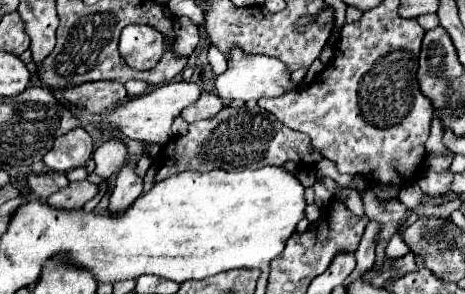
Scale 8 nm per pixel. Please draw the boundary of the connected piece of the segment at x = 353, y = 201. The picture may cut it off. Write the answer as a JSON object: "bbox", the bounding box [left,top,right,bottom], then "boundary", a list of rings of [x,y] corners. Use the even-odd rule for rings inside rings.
{"bbox":[335,186,364,218],"boundary":[[[339,186],[337,192],[335,193],[337,198],[343,198],[347,207],[359,218],[364,216],[364,206],[359,193],[353,189],[347,189],[345,187]]]}

